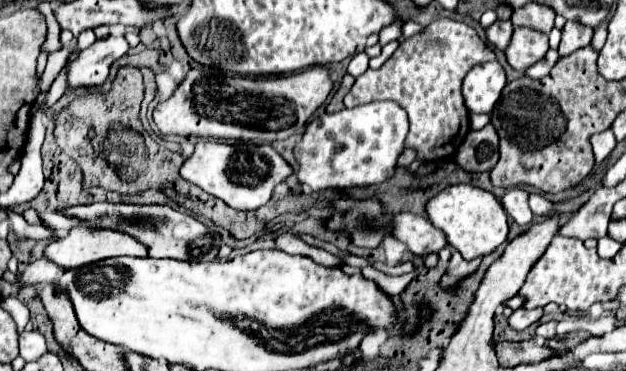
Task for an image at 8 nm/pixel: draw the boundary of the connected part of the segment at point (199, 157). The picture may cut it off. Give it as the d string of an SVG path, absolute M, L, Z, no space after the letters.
M200 140L190 158L184 160L180 176L200 186L204 192L224 200L234 210L256 210L264 206L276 184L284 182L292 174L292 168L272 146L240 148L236 144L222 144L214 140Z

